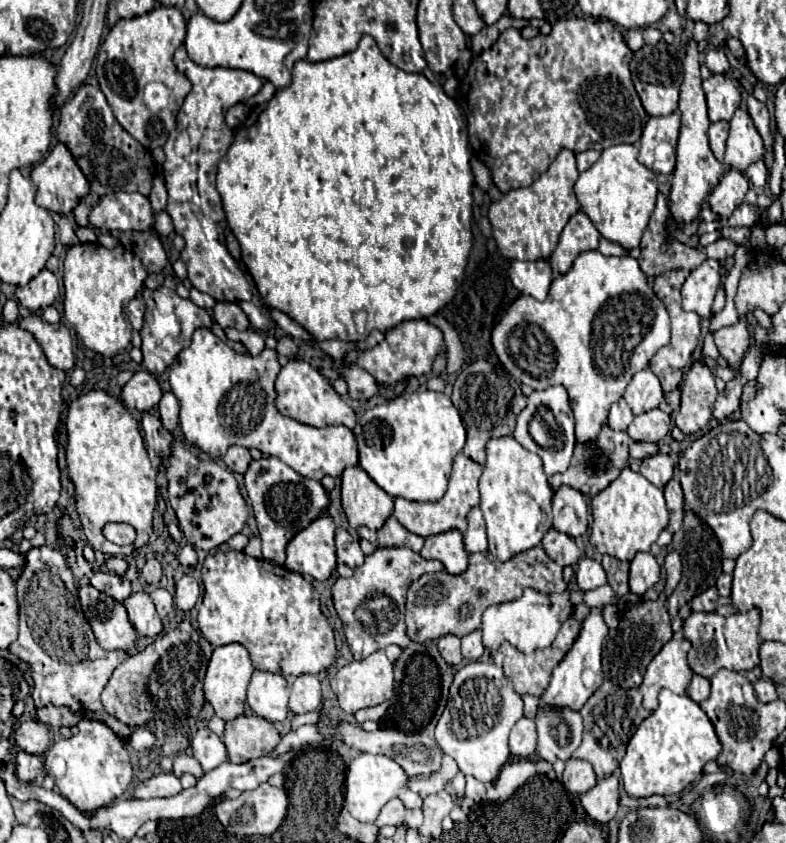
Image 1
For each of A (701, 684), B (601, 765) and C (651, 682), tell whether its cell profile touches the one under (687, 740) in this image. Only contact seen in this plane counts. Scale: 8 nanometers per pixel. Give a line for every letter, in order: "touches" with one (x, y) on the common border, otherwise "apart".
A: touches (691, 698)
B: touches (631, 737)
C: touches (667, 689)

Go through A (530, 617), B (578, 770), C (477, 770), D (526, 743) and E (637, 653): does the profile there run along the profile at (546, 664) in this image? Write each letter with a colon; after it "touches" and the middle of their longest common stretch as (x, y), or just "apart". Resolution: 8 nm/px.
A: touches (547, 646)
B: apart
C: touches (512, 685)
D: apart
E: apart

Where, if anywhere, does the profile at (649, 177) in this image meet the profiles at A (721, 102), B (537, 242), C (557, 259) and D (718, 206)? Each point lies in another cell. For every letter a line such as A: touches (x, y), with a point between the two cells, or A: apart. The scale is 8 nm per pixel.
A: apart
B: touches (575, 192)
C: touches (591, 221)
D: apart

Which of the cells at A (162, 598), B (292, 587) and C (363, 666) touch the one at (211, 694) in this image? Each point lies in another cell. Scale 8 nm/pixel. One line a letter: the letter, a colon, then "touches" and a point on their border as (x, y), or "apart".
A: apart
B: touches (243, 647)
C: apart

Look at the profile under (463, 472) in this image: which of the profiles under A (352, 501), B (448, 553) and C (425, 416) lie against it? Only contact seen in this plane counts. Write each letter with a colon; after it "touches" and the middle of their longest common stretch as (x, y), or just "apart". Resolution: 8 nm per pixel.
A: touches (393, 506)
B: touches (444, 531)
C: touches (441, 496)

